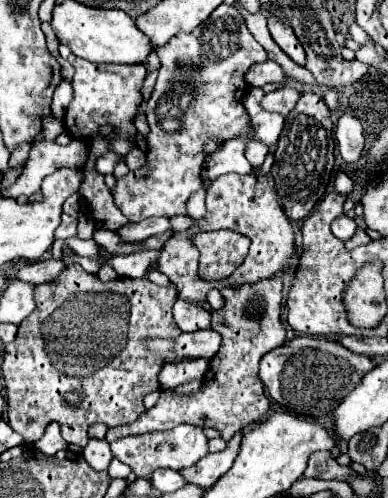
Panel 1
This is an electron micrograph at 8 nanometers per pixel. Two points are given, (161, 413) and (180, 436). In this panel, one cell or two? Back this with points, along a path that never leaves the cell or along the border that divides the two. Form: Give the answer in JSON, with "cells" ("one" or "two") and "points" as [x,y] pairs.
{"cells":"two","points":[[111,443],[126,436],[171,430],[183,423],[199,427],[203,426],[205,428]]}

